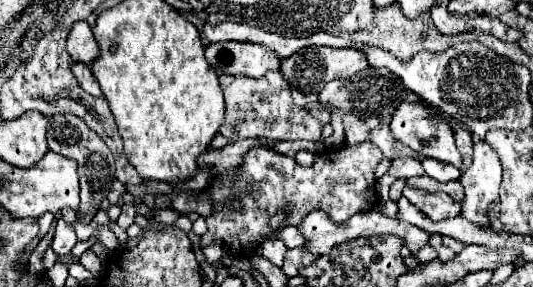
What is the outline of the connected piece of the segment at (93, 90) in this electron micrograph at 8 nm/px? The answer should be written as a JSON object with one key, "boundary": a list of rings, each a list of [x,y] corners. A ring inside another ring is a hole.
{"boundary":[[[74,62],[72,64],[72,74],[76,76],[78,84],[92,96],[102,96],[102,90],[98,86],[98,80],[94,78],[92,70],[86,66],[86,64],[80,64],[80,62]]]}

